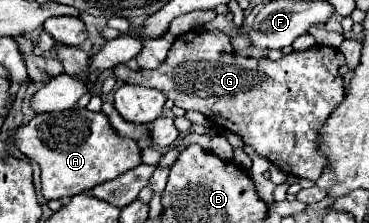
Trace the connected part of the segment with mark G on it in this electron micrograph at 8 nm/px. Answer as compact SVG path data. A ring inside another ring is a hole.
M206 29L188 31L176 37L174 45L168 51L166 61L158 69L130 71L126 65L116 65L114 73L124 83L154 87L166 93L166 97L172 99L176 107L182 107L184 111L198 111L206 115L214 125L218 125L218 129L240 135L244 145L250 145L258 155L266 157L280 171L316 181L326 165L326 159L316 151L318 127L344 99L344 83L342 77L338 75L340 65L346 65L344 55L340 53L340 49L314 45L306 51L294 51L278 61L270 61L268 57L260 57L260 59L240 57L238 53L232 51L230 43L232 37L222 31L206 31Z

